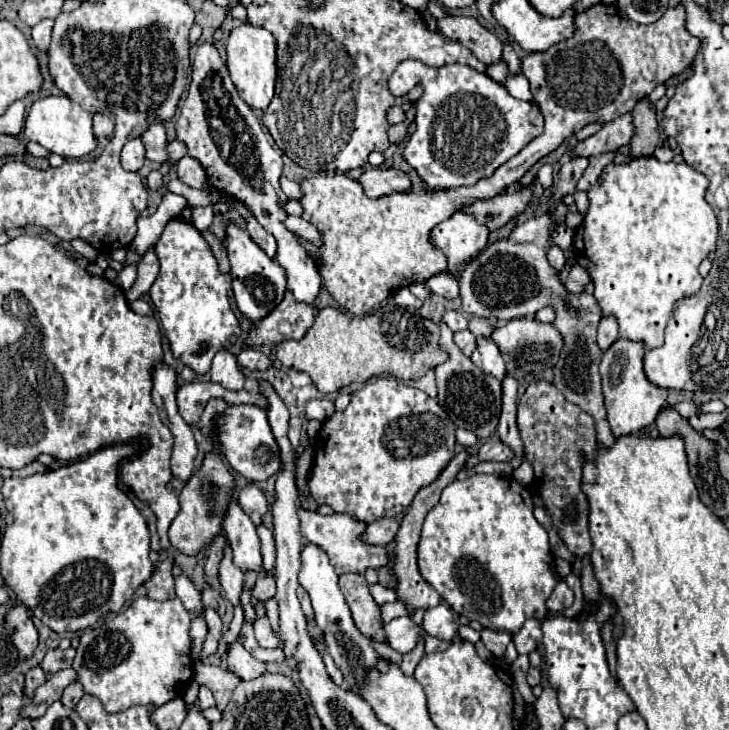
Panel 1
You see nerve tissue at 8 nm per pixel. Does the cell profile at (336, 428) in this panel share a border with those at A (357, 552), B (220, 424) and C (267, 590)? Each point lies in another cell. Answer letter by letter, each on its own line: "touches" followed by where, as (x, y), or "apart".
A: touches (353, 516)
B: apart
C: apart

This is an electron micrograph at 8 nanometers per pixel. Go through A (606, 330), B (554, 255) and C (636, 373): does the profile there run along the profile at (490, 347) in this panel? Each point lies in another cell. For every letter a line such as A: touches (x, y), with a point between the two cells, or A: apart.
A: apart
B: apart
C: apart

